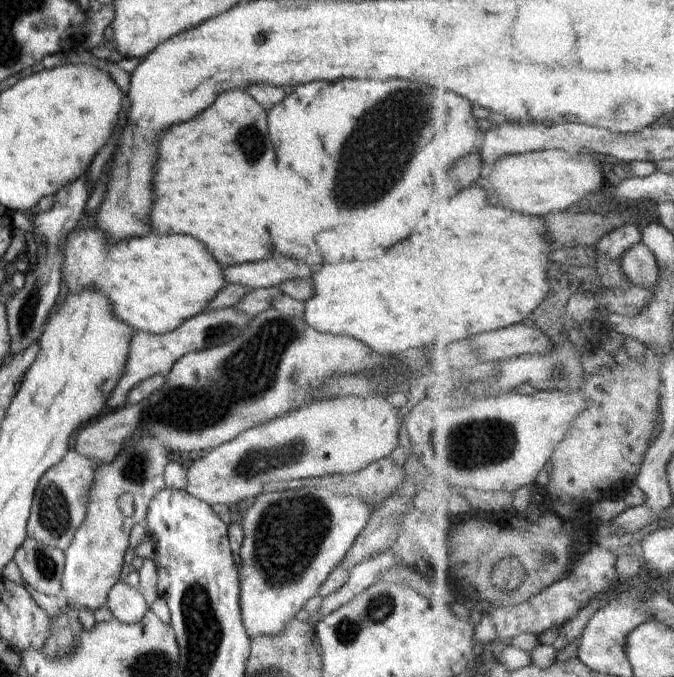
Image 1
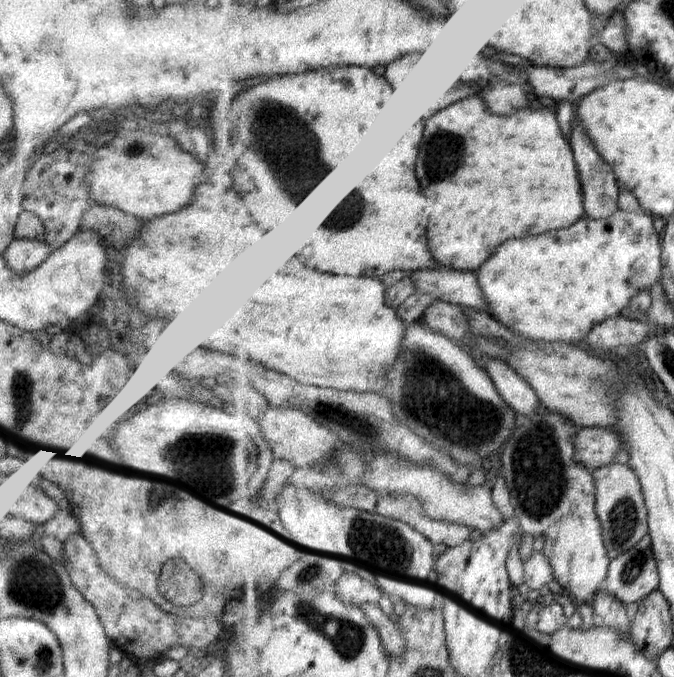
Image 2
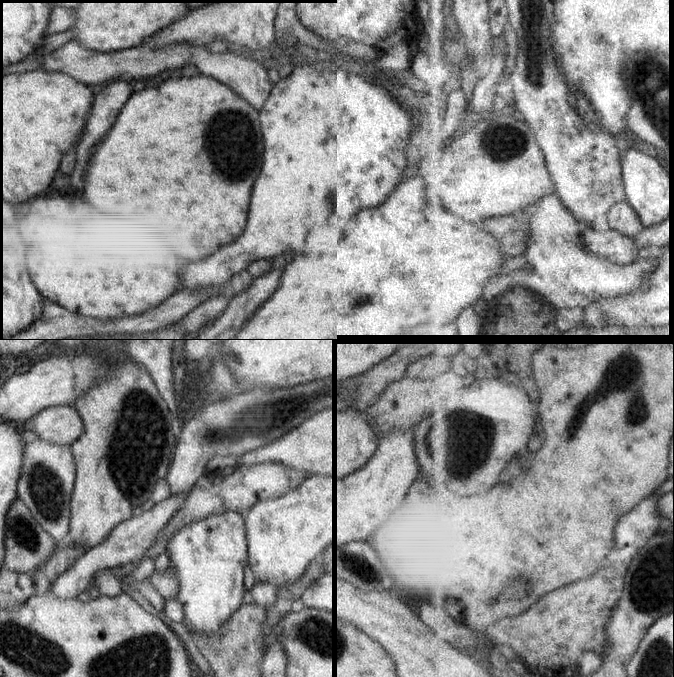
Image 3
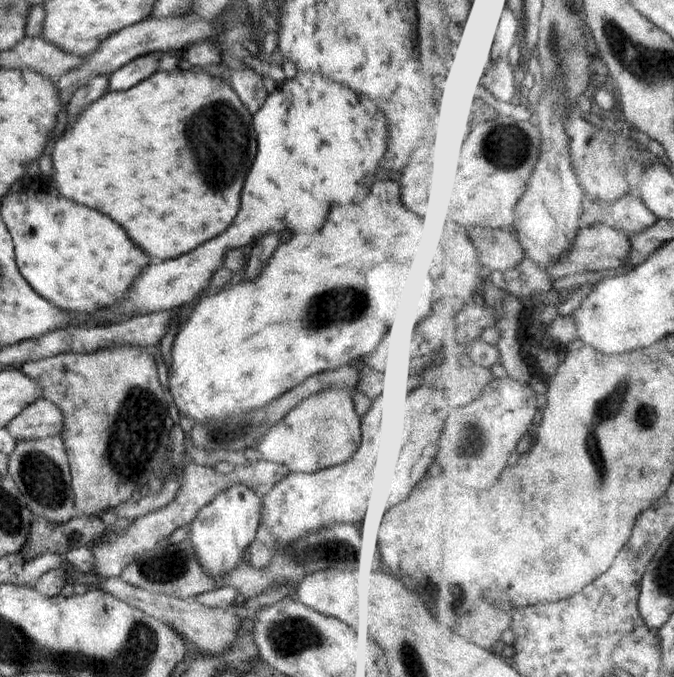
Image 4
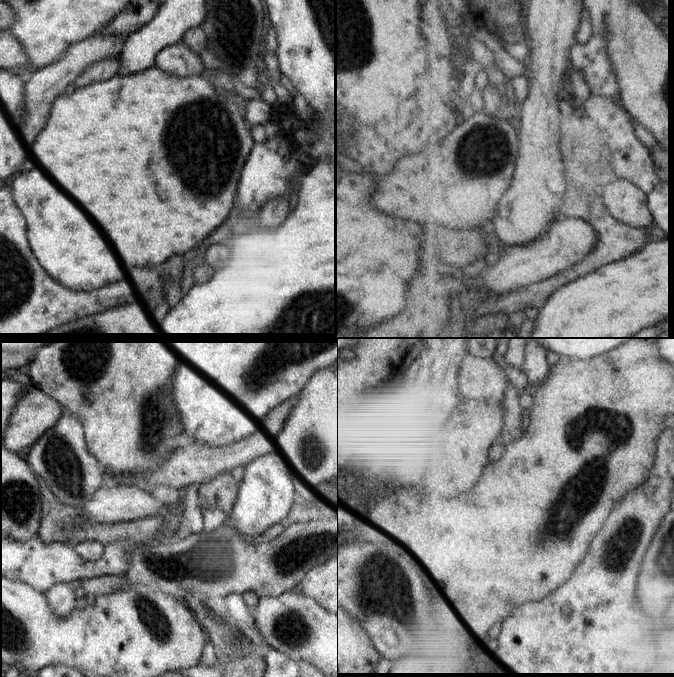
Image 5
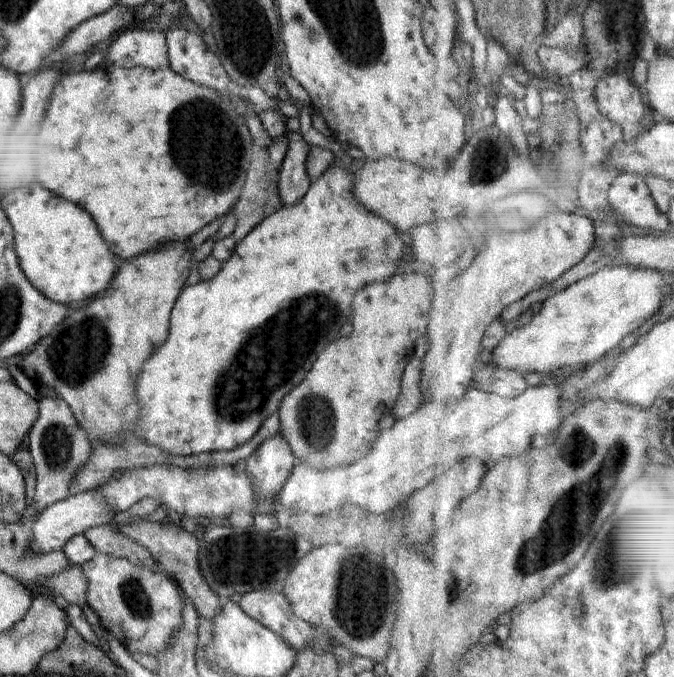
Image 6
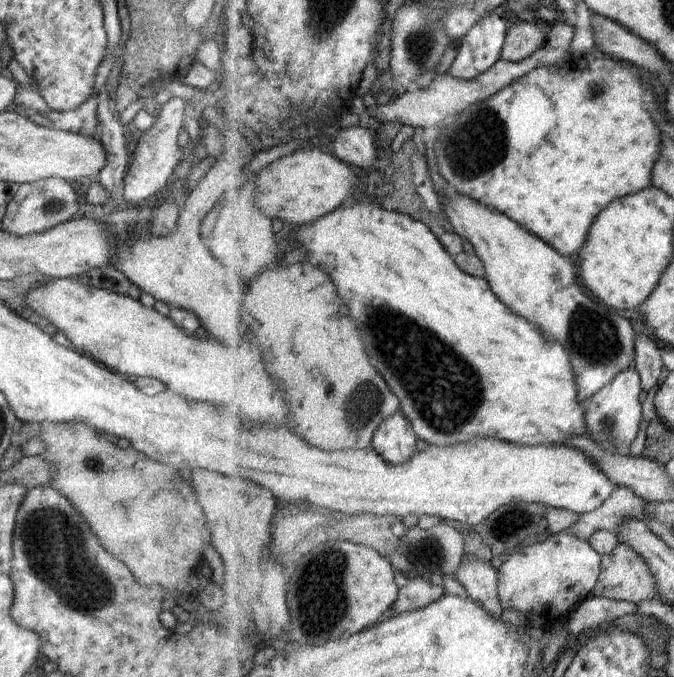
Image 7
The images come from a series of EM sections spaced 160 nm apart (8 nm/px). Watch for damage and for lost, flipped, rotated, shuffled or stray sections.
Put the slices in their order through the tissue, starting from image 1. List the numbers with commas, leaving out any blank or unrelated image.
1, 2, 3, 4, 5, 6, 7

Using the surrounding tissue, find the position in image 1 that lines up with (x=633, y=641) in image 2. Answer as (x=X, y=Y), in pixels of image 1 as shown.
(x=36, y=623)

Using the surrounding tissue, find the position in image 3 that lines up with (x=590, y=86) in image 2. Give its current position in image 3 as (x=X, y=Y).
(x=95, y=75)

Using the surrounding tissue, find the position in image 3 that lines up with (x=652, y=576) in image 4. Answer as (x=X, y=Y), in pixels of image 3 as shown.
(x=641, y=579)

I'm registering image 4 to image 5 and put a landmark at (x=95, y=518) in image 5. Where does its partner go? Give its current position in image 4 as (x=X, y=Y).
(x=76, y=518)

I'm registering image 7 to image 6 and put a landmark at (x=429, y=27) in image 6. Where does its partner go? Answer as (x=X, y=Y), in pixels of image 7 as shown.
(x=244, y=27)

